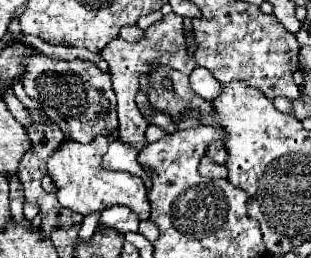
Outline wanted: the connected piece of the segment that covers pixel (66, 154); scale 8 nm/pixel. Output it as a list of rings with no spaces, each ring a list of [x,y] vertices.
[[[99,134],[89,144],[77,144],[77,142],[71,142],[69,138],[63,138],[63,140],[65,140],[65,146],[59,148],[57,154],[53,154],[47,160],[47,172],[53,178],[53,182],[59,186],[57,198],[65,208],[87,216],[91,212],[99,212],[109,206],[121,204],[121,206],[129,206],[131,210],[135,210],[141,220],[149,220],[151,208],[145,196],[143,180],[133,174],[103,170],[103,154],[107,152],[107,146],[109,146],[107,136]]]

